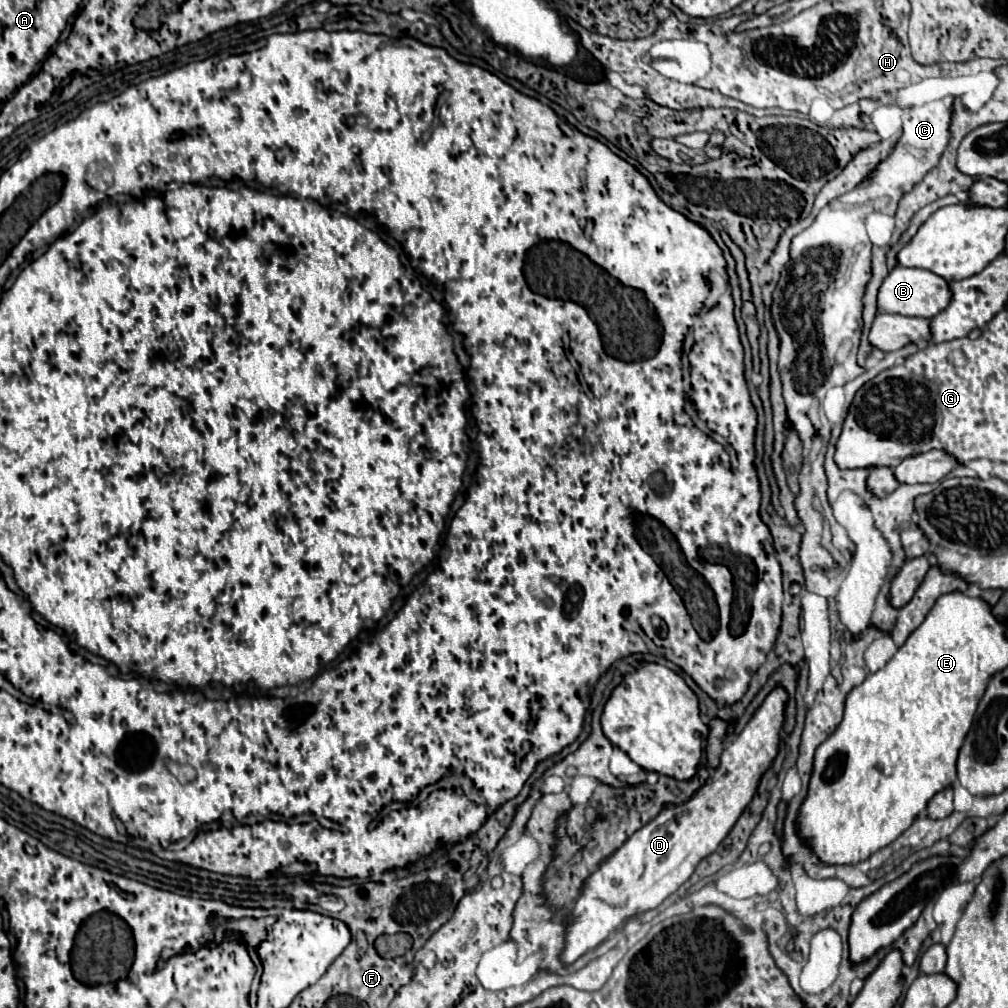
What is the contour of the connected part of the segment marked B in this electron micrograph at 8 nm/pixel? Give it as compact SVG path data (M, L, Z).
M895 267L883 279L877 291L877 313L897 313L907 317L921 317L931 319L941 309L949 305L949 285L941 277L933 277L933 273L925 269L911 269L911 267Z

